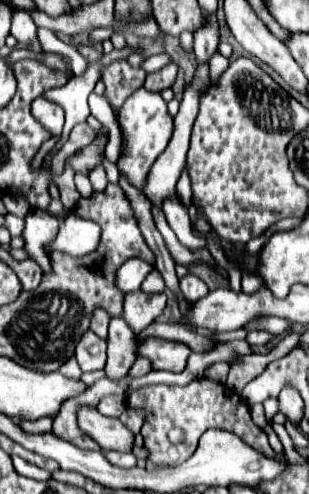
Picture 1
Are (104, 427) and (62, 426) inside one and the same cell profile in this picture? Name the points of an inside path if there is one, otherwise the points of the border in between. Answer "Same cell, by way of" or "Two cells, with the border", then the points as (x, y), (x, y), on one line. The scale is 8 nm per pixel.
Two cells, with the border (85, 406), (81, 407), (81, 410), (78, 412), (79, 427), (87, 435), (90, 435), (102, 447), (102, 450)

